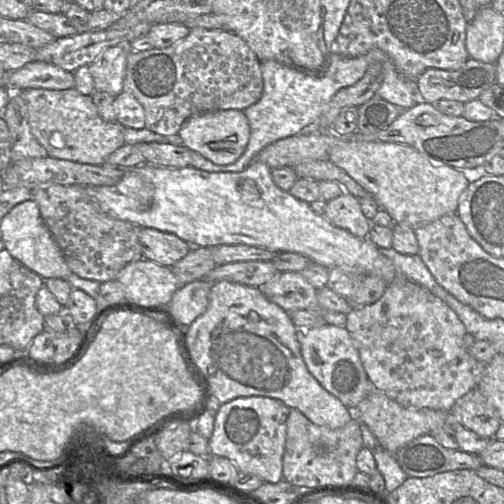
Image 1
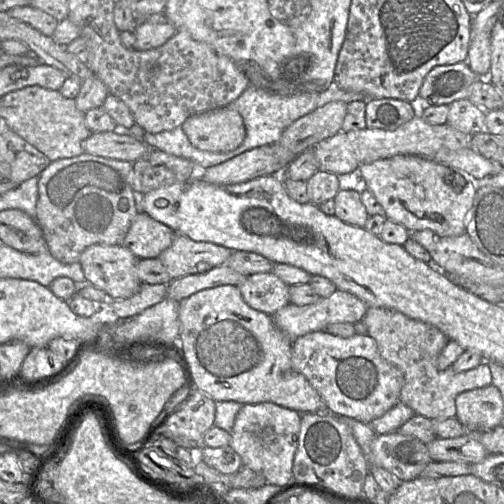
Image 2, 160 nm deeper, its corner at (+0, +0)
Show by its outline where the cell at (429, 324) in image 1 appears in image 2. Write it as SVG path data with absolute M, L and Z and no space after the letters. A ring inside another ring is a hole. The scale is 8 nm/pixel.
M378 307L368 308L362 321L367 335L377 342L382 358L402 373L400 403L410 407L416 415L433 421L453 418L456 416L455 400L460 393L492 384L491 371L485 361L460 373L451 368L438 370L437 358L449 339L430 324L411 319L395 310Z

